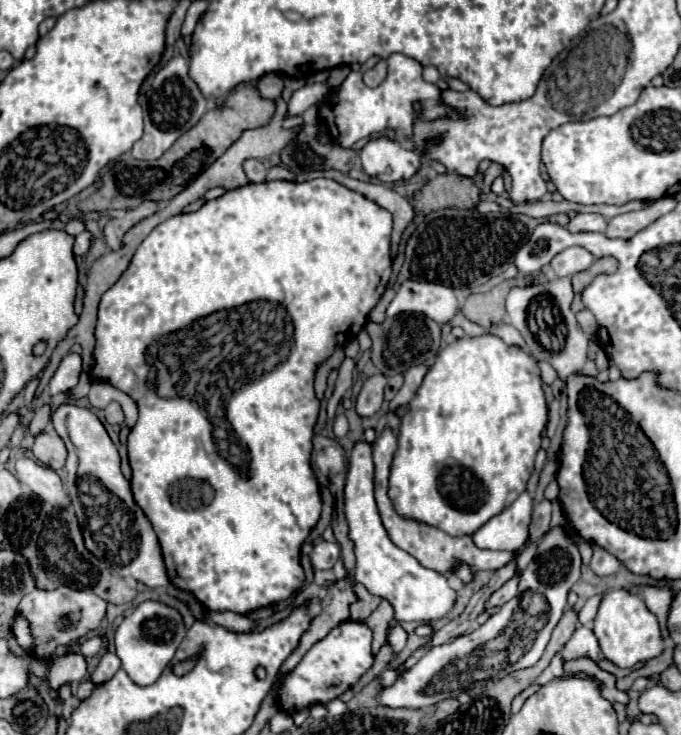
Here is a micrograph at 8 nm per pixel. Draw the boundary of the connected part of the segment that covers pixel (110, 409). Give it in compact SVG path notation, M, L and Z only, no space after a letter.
M112 401L112 403L104 409L104 413L106 413L106 421L108 421L110 425L122 425L122 423L124 423L122 409L120 409L120 405L118 405L116 401Z

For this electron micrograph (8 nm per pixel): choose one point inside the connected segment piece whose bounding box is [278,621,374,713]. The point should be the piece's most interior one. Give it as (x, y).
(334, 664)

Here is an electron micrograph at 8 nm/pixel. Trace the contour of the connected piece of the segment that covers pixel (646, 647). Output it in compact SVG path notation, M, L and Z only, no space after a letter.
M612 589L604 595L594 619L594 635L598 637L602 655L618 667L634 667L636 663L650 661L664 651L656 615L648 611L642 597L626 589Z

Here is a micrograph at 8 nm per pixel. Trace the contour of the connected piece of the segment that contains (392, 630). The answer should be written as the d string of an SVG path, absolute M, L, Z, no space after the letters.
M388 627L388 631L386 631L386 643L392 647L394 655L398 655L404 649L406 637L408 635L406 635L406 631L402 627Z

